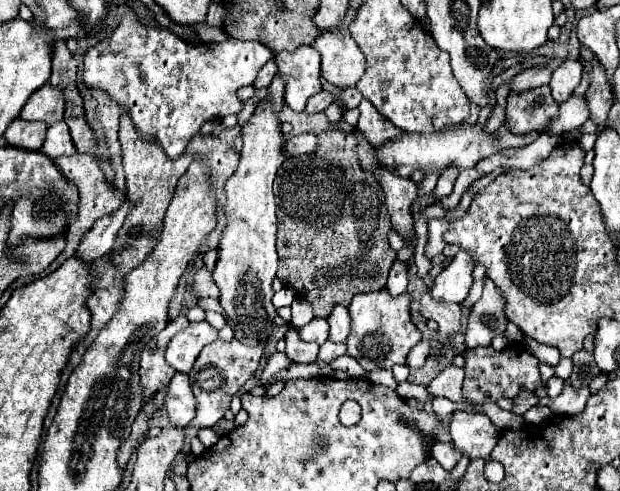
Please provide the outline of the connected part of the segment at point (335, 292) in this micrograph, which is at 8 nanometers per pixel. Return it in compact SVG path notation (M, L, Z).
M329 128L317 136L317 148L311 154L287 160L275 178L275 200L279 218L277 278L313 306L315 318L327 318L337 304L349 306L355 294L385 288L387 274L395 262L395 250L387 244L391 222L385 210L385 192L371 174L363 172L353 134Z

